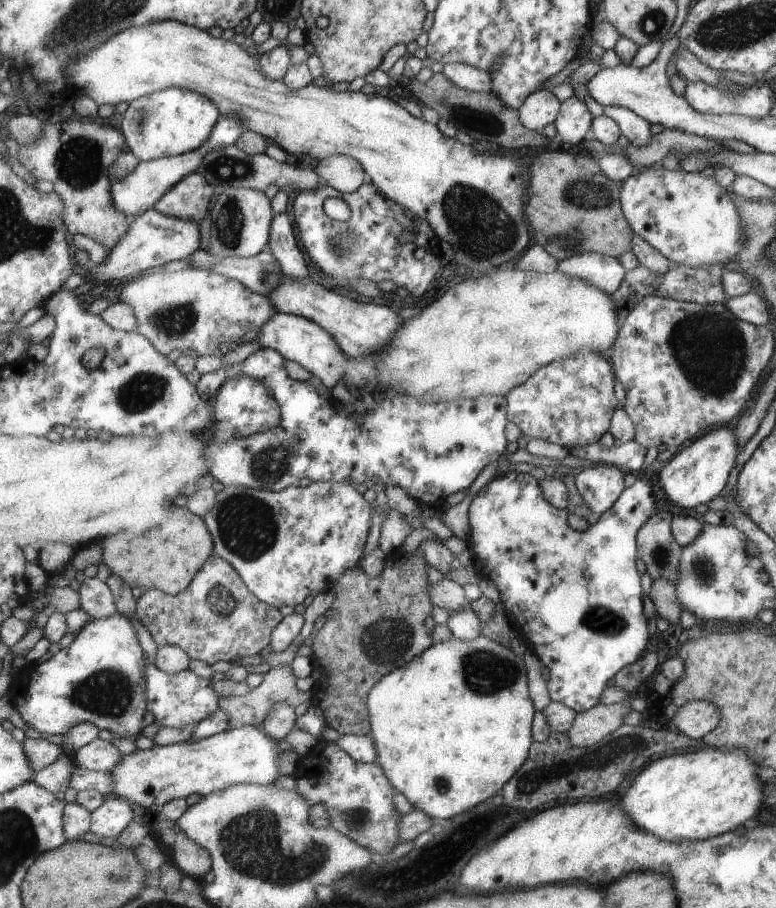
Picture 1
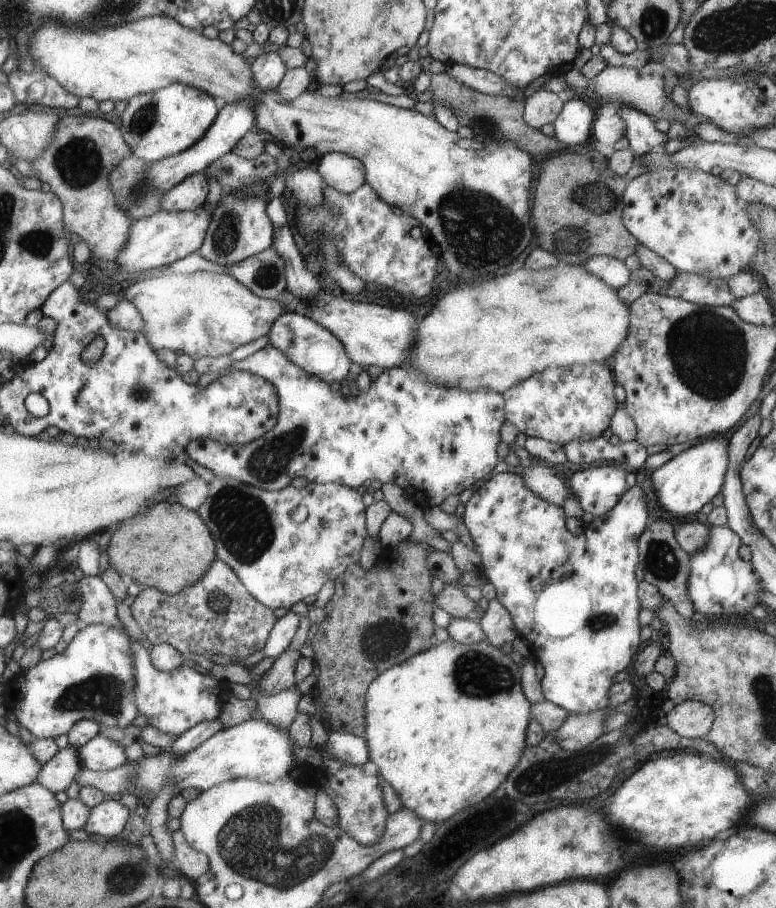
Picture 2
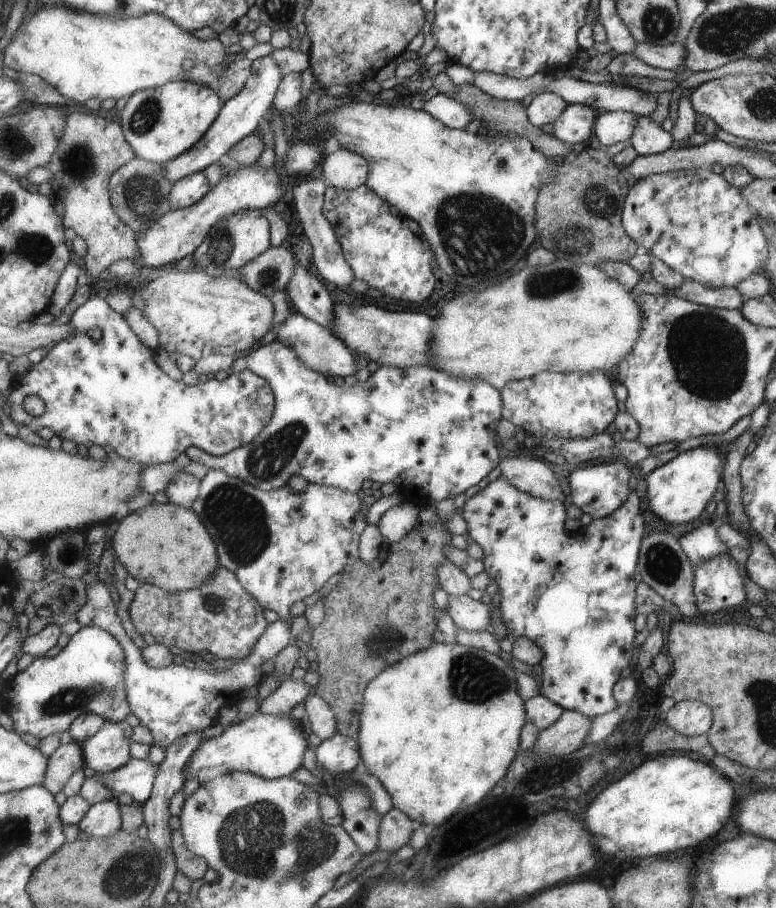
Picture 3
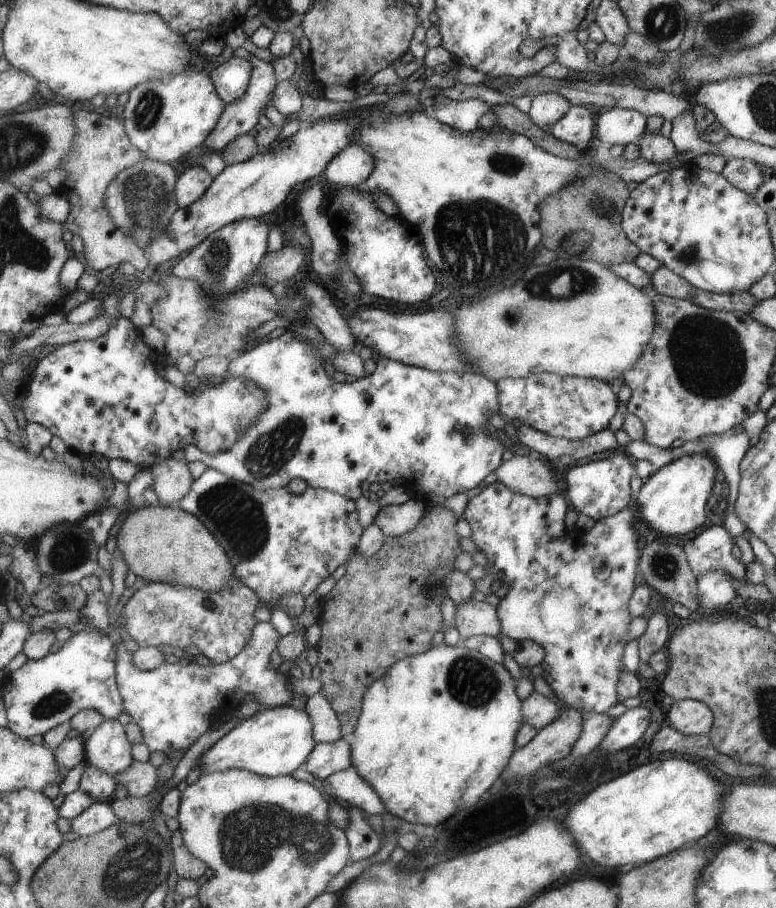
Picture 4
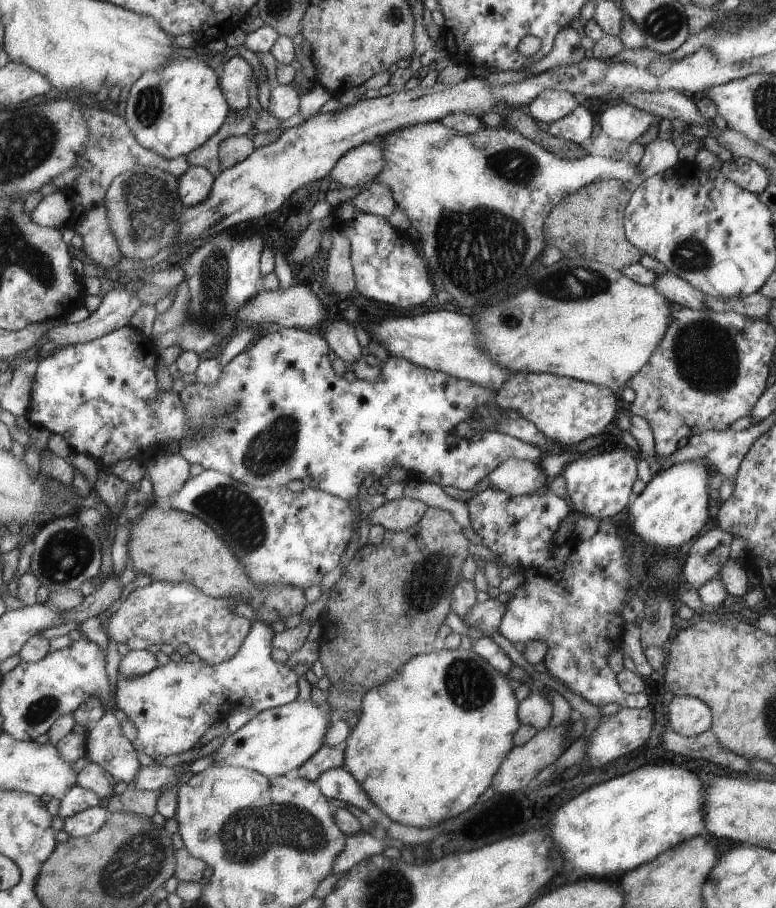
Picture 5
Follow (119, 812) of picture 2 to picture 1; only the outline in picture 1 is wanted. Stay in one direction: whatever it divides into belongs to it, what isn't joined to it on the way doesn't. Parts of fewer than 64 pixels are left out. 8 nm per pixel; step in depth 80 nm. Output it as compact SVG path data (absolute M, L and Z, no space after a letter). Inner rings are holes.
M114 795L108 796L106 801L92 812L90 830L99 836L109 836L117 840L134 818L129 801Z

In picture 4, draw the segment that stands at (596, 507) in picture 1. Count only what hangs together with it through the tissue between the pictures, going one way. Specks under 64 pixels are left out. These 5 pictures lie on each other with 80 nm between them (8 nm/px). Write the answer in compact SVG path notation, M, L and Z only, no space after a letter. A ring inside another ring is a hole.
M623 454L589 461L586 464L577 464L565 474L565 499L569 501L571 509L595 521L611 516L629 504L631 474L633 474L633 466Z

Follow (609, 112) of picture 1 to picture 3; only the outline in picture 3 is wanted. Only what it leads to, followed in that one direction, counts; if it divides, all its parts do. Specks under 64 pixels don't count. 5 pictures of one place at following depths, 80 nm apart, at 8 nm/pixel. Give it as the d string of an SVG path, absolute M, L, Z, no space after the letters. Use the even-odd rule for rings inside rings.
M641 115L636 118L628 140L638 155L652 155L670 148L672 136L653 123L649 115Z

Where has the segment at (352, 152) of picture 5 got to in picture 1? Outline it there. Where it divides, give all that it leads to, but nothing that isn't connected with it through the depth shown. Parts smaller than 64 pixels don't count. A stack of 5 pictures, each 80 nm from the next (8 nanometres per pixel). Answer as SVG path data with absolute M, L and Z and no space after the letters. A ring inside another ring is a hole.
M344 154L323 158L315 166L315 174L318 180L337 193L354 192L364 184L364 168L357 160Z

